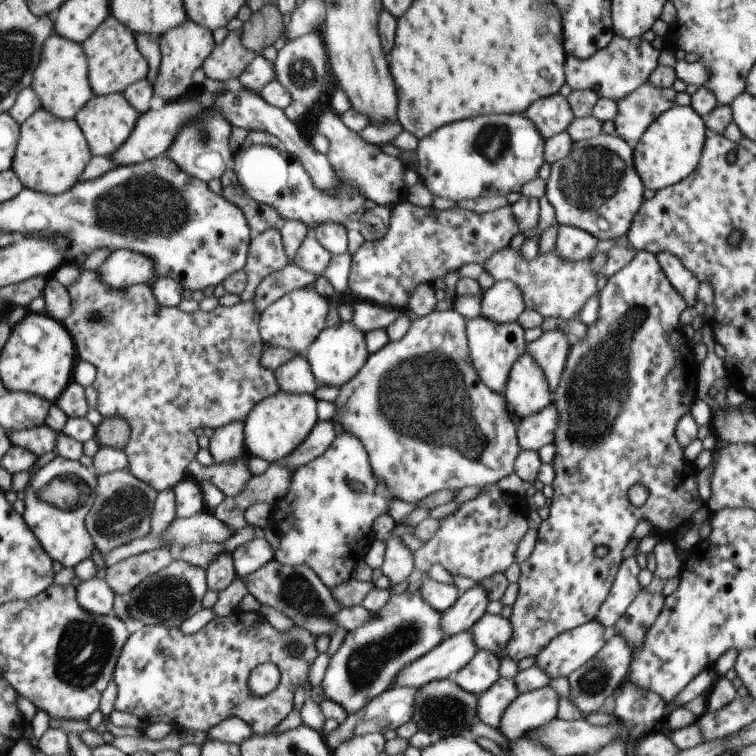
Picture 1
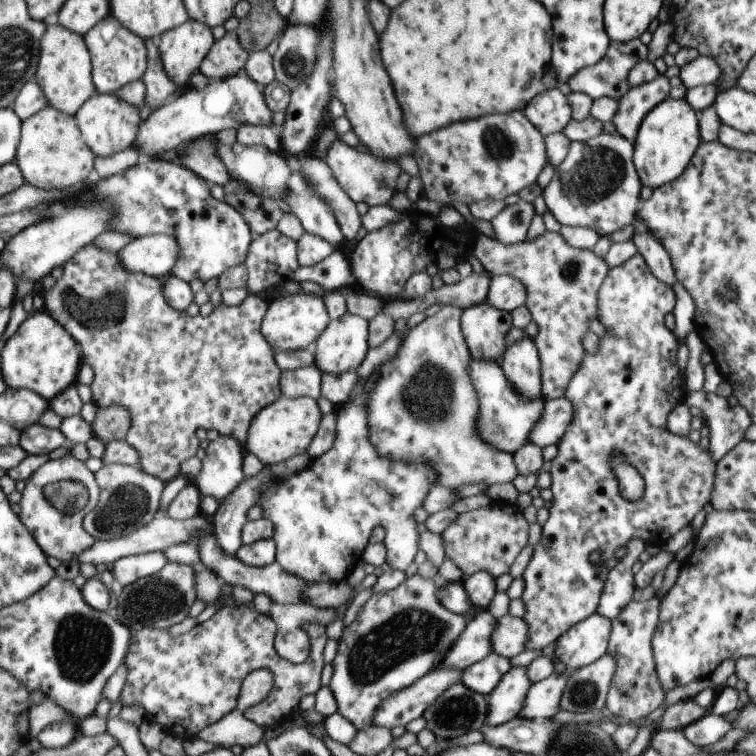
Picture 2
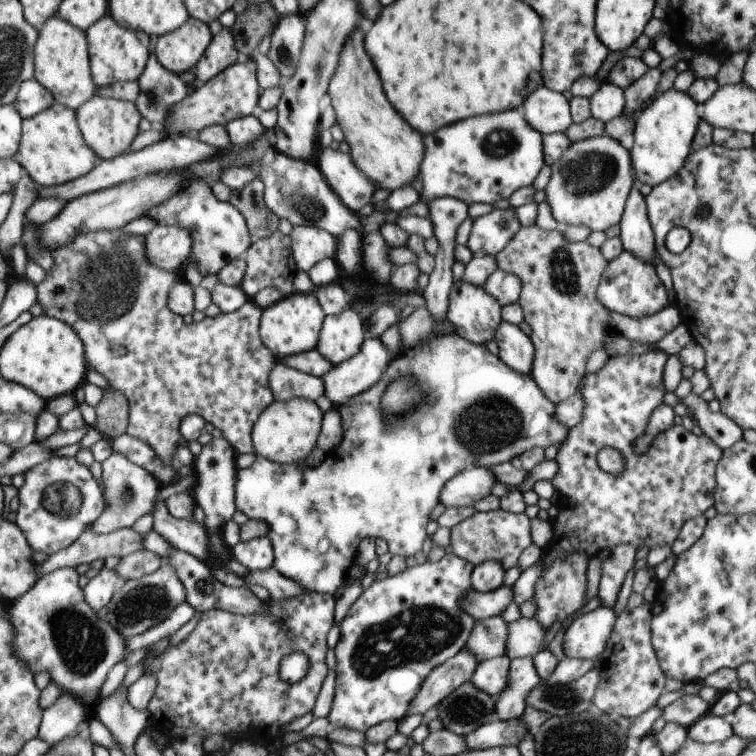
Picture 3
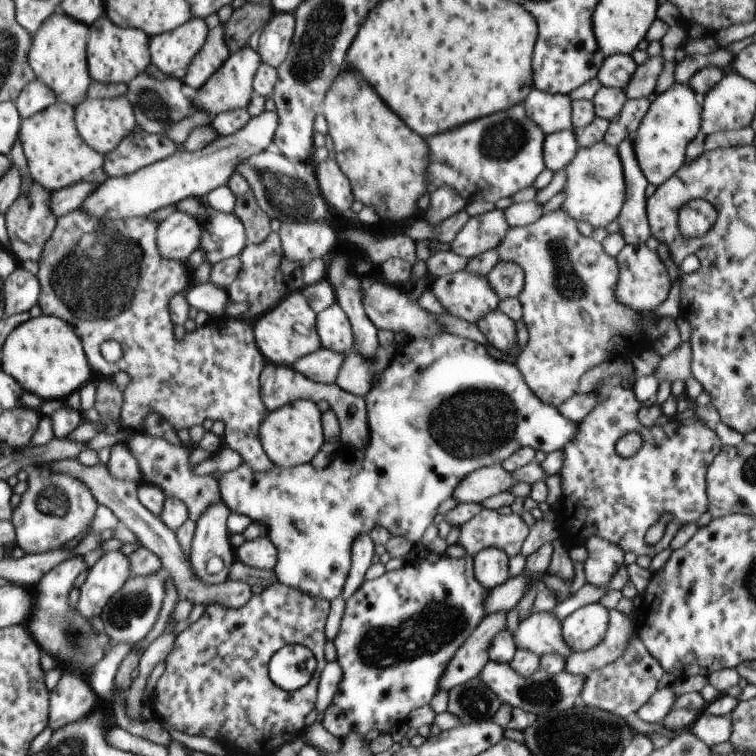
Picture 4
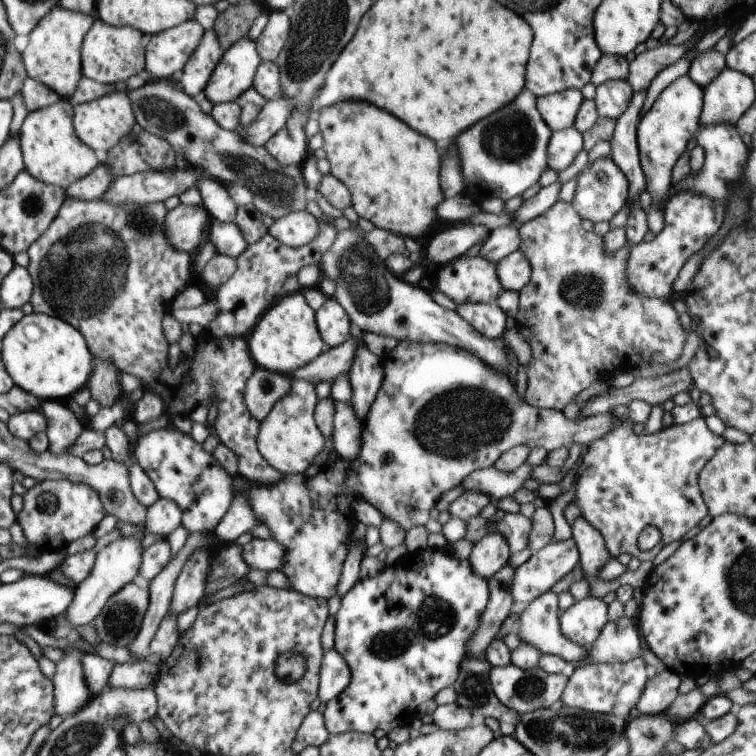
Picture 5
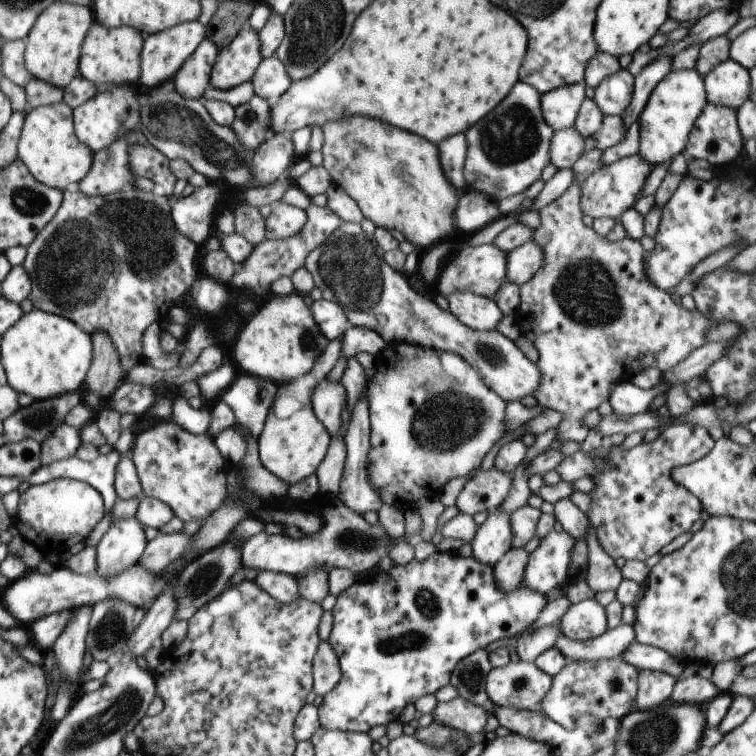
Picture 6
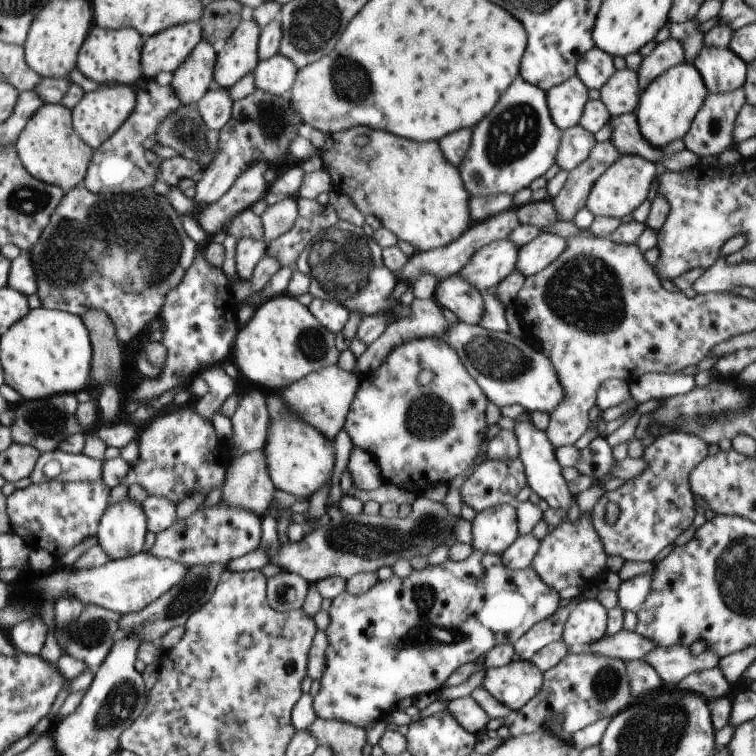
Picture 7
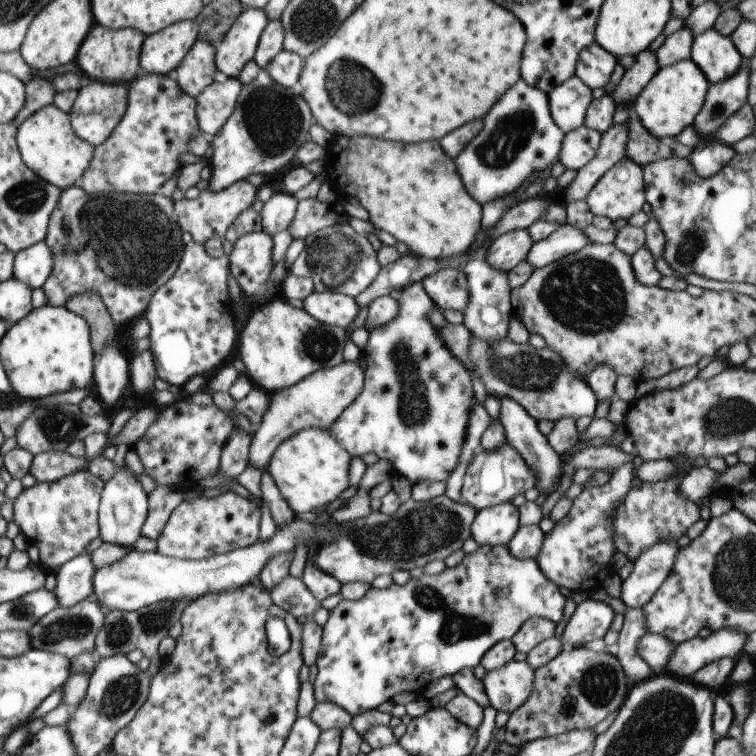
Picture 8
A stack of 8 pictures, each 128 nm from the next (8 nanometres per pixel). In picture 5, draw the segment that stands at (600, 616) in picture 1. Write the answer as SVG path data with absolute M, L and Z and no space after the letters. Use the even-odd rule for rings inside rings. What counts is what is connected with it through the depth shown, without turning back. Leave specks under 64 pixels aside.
M578 517L571 524L573 536L579 550L579 566L583 578L592 581L599 578L603 566L614 557L607 549L600 531L597 531L584 517Z

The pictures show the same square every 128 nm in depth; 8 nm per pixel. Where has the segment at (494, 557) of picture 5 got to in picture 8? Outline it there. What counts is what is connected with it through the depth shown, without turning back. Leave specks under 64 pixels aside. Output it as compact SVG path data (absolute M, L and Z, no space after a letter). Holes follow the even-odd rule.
M508 501L477 511L471 537L479 546L507 546L519 528L518 507Z

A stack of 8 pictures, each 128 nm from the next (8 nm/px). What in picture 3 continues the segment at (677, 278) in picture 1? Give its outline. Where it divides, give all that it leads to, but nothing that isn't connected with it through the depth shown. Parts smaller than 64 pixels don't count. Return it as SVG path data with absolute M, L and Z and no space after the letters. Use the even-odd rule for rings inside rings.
M635 179L619 223L619 237L627 252L653 264L653 254L656 254L654 234L647 216L646 198L640 192L639 186L640 183Z

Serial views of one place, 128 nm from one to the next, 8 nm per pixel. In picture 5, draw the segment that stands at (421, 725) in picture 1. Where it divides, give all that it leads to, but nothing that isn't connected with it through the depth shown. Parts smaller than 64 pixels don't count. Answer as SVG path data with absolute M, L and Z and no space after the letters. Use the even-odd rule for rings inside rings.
M464 658L452 686L457 696L455 702L467 708L475 721L495 718L499 720L502 735L513 735L521 716L515 710L504 706L493 693L489 683L490 668L486 658Z

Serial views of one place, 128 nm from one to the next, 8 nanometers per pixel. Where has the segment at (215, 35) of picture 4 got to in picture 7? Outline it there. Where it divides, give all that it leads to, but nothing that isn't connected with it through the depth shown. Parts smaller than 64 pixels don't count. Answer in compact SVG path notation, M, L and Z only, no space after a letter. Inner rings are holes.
M206 39L197 45L198 52L194 52L190 60L185 60L186 64L182 63L178 72L173 72L171 87L186 105L196 104L208 92L208 86L216 75L214 48Z

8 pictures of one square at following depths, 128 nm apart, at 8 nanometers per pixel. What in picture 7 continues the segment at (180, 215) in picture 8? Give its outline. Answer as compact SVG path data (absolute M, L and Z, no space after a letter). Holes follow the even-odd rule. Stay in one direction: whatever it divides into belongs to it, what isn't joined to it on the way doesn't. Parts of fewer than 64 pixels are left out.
M264 159L259 160L257 163L254 163L253 166L250 166L249 170L244 172L240 178L237 179L237 182L233 184L232 188L220 200L217 200L215 203L212 203L207 207L200 207L197 204L197 201L189 199L184 195L184 193L178 188L178 186L170 186L167 197L170 200L171 204L179 213L183 215L190 214L194 212L194 208L201 208L201 212L198 212L199 223L205 228L205 231L210 234L212 238L218 232L222 230L226 231L231 220L240 214L244 209L251 208L252 205L260 200L264 199L265 195L268 193L270 185L264 179L264 173L266 170L270 170L269 162Z

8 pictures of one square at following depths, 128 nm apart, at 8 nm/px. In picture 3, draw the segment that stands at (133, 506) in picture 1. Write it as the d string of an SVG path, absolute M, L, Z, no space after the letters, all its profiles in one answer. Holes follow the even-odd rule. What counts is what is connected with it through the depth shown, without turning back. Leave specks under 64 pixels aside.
M112 452L102 463L102 488L105 489L106 509L94 524L90 524L90 528L86 528L86 531L92 530L97 535L131 527L138 518L150 513L156 506L161 486L152 473L133 464L124 453Z

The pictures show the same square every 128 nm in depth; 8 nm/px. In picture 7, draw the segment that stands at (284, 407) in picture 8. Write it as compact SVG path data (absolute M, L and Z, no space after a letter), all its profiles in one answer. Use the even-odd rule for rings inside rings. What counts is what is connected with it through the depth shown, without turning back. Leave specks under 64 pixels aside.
M336 364L311 372L308 376L282 390L278 397L297 417L317 428L334 444L336 434L345 425L350 405L359 390L360 380L356 372L345 371ZM263 448L234 457L227 467L228 478L221 502L234 509L249 509L262 517L273 503L275 486L267 471Z

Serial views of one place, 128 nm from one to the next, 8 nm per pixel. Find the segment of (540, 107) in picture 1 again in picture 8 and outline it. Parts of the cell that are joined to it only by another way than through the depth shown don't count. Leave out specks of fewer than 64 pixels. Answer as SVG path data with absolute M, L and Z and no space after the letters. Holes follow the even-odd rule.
M575 74L553 88L547 97L552 118L562 132L584 125L586 109L593 101L592 90Z

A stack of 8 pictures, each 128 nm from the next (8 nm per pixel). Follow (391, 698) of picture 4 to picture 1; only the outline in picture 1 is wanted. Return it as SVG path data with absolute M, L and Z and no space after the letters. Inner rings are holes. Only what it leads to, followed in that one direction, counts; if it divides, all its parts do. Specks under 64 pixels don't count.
M406 590L396 596L391 596L389 601L374 614L375 616L371 617L371 620L367 621L365 625L360 625L347 632L338 651L330 657L328 668L320 684L325 698L342 706L348 715L360 711L375 696L392 688L402 667L420 659L421 656L430 652L430 649L436 648L445 636L439 625L442 614L426 604L423 597L420 596L419 590L414 594L410 594Z

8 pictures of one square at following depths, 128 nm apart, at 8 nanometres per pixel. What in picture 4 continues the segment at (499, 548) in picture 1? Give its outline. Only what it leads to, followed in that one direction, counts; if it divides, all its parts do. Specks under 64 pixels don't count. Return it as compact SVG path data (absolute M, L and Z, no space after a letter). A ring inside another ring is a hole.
M483 508L459 526L457 544L472 558L488 547L496 547L512 558L520 554L529 529L517 513L502 515L496 509Z

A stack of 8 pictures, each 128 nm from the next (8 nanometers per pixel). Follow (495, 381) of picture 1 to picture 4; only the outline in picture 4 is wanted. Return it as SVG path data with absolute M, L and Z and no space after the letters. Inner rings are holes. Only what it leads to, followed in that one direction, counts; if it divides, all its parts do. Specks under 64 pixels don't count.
M466 270L444 275L442 278L431 278L429 287L448 313L475 325L481 317L498 309L501 301L501 298L492 290L487 276L481 277Z

